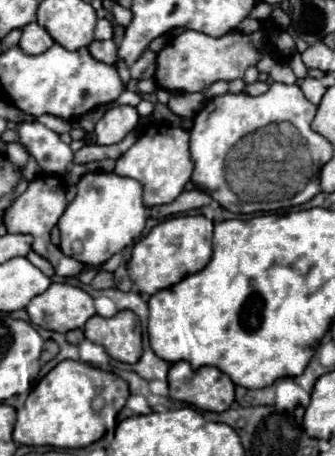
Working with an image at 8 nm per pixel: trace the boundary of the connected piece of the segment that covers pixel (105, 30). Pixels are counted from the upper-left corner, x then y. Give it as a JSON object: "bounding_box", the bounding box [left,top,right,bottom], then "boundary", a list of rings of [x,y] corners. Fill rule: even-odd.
{"bounding_box":[96,19,112,41],"boundary":[[[100,19],[96,25],[96,39],[104,41],[104,39],[112,39],[112,25],[108,19]]]}

